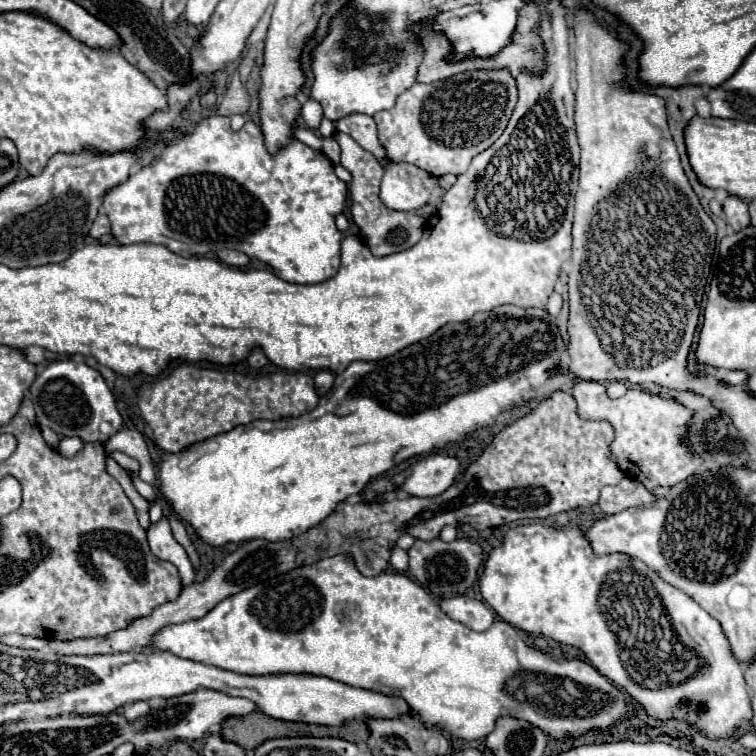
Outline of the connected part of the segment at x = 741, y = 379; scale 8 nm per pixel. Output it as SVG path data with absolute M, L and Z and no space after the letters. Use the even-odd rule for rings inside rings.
M725 371L719 377L725 385L743 385L747 381L747 373L743 371Z

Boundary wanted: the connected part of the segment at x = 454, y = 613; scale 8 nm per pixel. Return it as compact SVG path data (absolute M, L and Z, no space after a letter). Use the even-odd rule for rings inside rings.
M467 595L439 599L439 607L453 621L465 623L465 627L469 627L473 631L487 631L495 621L493 611L483 601L471 599Z

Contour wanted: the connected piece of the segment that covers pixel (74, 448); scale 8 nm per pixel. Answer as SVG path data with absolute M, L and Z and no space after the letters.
M63 437L61 445L59 445L59 453L65 455L67 459L71 459L73 455L77 455L77 451L81 451L81 447L85 447L83 439L77 437Z

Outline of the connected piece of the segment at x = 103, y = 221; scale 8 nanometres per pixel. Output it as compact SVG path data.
M97 215L97 219L93 221L93 227L91 227L91 231L89 231L89 235L93 237L93 239L99 239L101 235L105 235L105 233L109 233L111 231L111 225L109 225L109 219L107 219L107 215Z

